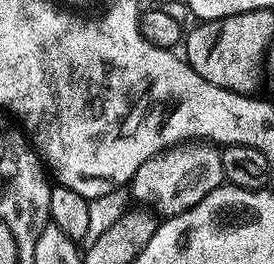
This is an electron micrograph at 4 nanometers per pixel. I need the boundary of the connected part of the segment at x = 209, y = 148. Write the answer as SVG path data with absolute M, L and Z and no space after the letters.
M180 142L147 158L131 181L131 196L137 202L149 202L162 217L178 216L198 204L211 190L226 183L221 148L212 142Z

